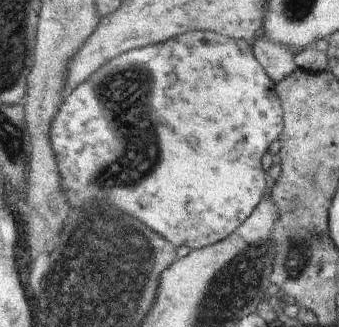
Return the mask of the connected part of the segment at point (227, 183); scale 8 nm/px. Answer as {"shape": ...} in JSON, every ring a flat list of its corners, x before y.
{"shape":[[206,30,189,31,174,39,163,41,159,45,129,50,116,56,97,69,84,83,64,94,60,111,53,117,53,123,49,129,51,149,55,151,55,159,59,165,61,179,63,179,61,187,65,191,69,207,95,205,97,201,107,203,119,211,125,211,129,217,139,219,143,225,147,225,149,229,153,229,155,233,165,237,175,247,187,245,189,249,193,250,208,247,229,237,255,211,255,207,267,195,270,188,268,176,262,169,261,157,279,138,284,127,284,114,275,87,275,83,254,57,253,45,243,39,229,38]]}

